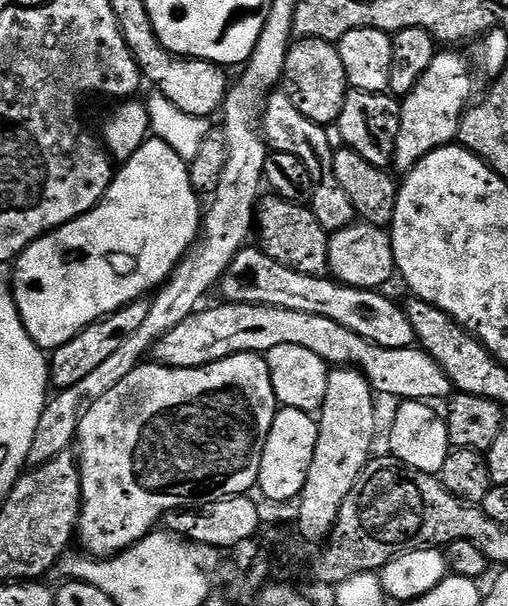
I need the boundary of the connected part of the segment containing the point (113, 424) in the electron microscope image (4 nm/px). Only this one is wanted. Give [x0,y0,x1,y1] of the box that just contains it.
[77,353,277,559]

